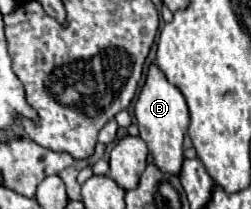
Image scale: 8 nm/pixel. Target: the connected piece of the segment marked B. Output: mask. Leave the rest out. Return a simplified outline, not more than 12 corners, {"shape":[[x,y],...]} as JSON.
{"shape":[[149,65],[135,101],[139,137],[155,165],[179,175],[189,109]]}

